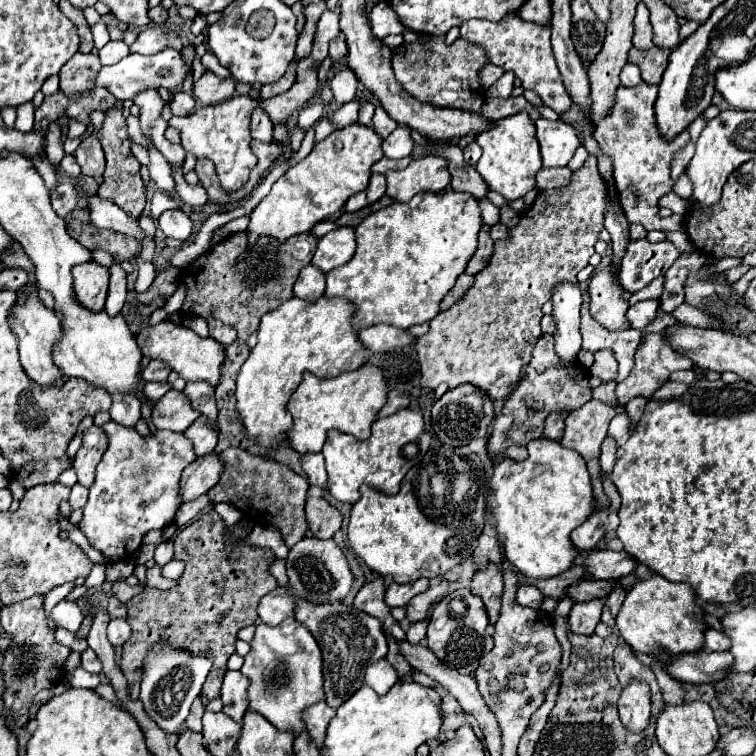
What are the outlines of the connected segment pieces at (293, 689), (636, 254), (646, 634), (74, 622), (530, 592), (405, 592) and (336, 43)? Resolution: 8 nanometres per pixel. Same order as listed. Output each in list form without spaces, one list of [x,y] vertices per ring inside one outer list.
[[[285,619],[277,627],[259,623],[241,673],[251,681],[249,709],[261,713],[279,731],[293,731],[295,735],[305,731],[303,711],[325,699],[321,649],[297,619]]]
[[[647,239],[629,241],[619,273],[621,287],[627,293],[647,287],[655,277],[665,275],[679,255],[679,249],[669,239],[659,243],[649,243]]]
[[[653,573],[647,579],[637,579],[627,591],[627,597],[615,617],[615,627],[625,643],[641,653],[655,653],[665,649],[667,653],[695,651],[703,647],[703,613],[695,605],[695,595],[687,583],[673,583]]]
[[[59,601],[53,607],[51,617],[53,617],[53,621],[55,621],[57,627],[65,627],[71,633],[75,633],[79,629],[81,621],[83,621],[83,613],[77,607],[77,603],[69,603],[69,601]]]
[[[519,587],[517,589],[517,603],[523,607],[531,607],[531,609],[539,609],[543,603],[543,595],[537,587]]]
[[[417,579],[415,583],[407,583],[407,585],[399,585],[399,583],[391,583],[385,591],[385,603],[389,607],[403,607],[407,605],[415,595],[423,593],[429,589],[429,581],[427,579]]]
[[[339,35],[339,37],[333,39],[331,45],[329,45],[329,57],[331,57],[331,61],[339,61],[339,59],[343,59],[345,55],[347,55],[347,45],[345,45],[343,35]]]

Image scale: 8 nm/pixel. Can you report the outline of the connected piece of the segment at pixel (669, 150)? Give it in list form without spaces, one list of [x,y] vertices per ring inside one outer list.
[[[641,83],[631,89],[619,87],[617,103],[611,109],[611,115],[607,115],[607,119],[603,119],[603,123],[595,127],[595,139],[599,139],[603,151],[607,151],[607,155],[611,155],[613,159],[613,181],[621,197],[621,205],[627,221],[641,223],[647,231],[651,229],[675,231],[675,229],[683,229],[683,217],[671,215],[667,219],[661,219],[657,211],[659,211],[659,197],[667,195],[673,187],[669,177],[671,161],[673,155],[685,149],[685,145],[689,143],[689,131],[685,129],[673,141],[663,141],[663,137],[657,133],[655,127],[655,113],[653,113],[655,99],[657,99],[655,85]]]

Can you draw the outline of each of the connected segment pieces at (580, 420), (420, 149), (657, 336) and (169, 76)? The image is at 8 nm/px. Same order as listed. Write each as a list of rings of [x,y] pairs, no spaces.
[[[591,399],[581,409],[571,411],[565,419],[565,433],[561,445],[579,451],[585,461],[599,459],[601,443],[607,437],[609,421],[615,415],[615,407]]]
[[[423,143],[423,145],[415,145],[411,157],[419,159],[419,157],[427,157],[427,155],[437,155],[437,157],[445,157],[449,161],[449,173],[451,173],[451,189],[453,191],[465,191],[471,193],[473,197],[485,197],[487,193],[487,183],[483,183],[483,177],[475,171],[475,167],[471,167],[469,163],[465,165],[463,159],[463,151],[455,145],[455,143]]]
[[[649,333],[649,335],[641,341],[641,345],[639,345],[639,351],[637,351],[637,355],[635,355],[635,367],[633,367],[631,375],[629,375],[625,381],[617,383],[615,393],[617,393],[619,403],[625,405],[625,403],[629,403],[633,397],[651,399],[651,395],[669,379],[669,375],[671,375],[673,371],[679,371],[679,369],[693,369],[691,359],[687,359],[687,357],[679,355],[677,351],[673,351],[673,349],[667,345],[667,341],[663,339],[663,333]]]
[[[165,49],[165,51],[161,51],[157,55],[149,55],[149,57],[139,55],[139,53],[131,53],[125,59],[121,59],[119,63],[115,63],[111,67],[103,67],[99,71],[99,87],[109,89],[119,101],[127,101],[145,89],[165,87],[165,89],[173,91],[185,79],[187,71],[189,71],[187,63],[183,61],[181,53],[175,49]]]

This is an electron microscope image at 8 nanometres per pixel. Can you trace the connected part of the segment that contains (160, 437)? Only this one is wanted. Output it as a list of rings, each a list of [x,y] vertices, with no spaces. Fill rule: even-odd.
[[[107,421],[101,429],[109,445],[97,465],[97,477],[89,491],[89,501],[83,507],[79,529],[109,561],[119,561],[139,549],[147,531],[163,529],[173,523],[175,511],[181,505],[177,495],[179,479],[183,469],[195,461],[195,453],[183,433],[157,429],[143,437],[135,427],[123,427],[115,421]]]

